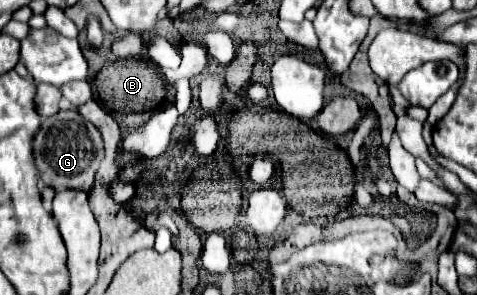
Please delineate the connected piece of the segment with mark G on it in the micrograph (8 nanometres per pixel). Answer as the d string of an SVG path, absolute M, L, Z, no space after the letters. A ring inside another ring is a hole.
M61 110L55 116L45 118L43 124L39 126L39 132L33 138L33 144L37 144L33 156L37 160L41 180L47 186L57 188L57 186L65 186L67 184L67 188L79 188L79 190L85 190L85 192L91 190L93 180L95 180L95 172L99 168L99 162L103 160L103 142L101 142L101 136L99 136L97 128L95 126L87 126L87 124L91 124L91 122L81 118L75 110Z

